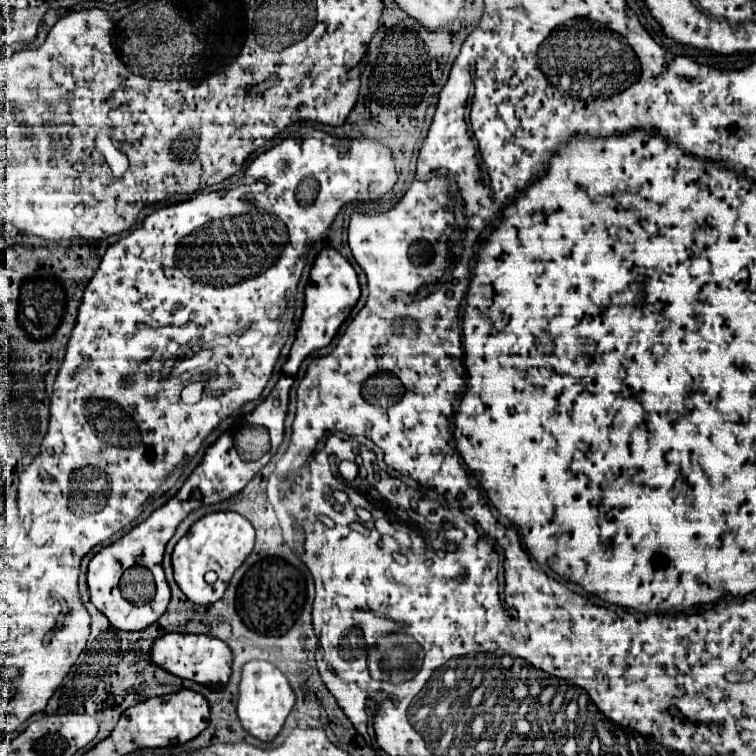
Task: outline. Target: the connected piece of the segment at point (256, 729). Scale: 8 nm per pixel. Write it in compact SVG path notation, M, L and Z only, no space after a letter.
M250 660L244 664L242 668L242 676L240 676L240 686L238 686L238 718L242 722L242 728L256 736L258 740L274 740L276 734L280 732L288 712L294 706L294 692L286 680L286 676L272 664L266 660Z

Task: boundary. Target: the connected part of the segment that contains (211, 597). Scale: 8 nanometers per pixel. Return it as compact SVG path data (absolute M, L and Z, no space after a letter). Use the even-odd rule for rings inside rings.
M212 512L202 516L192 524L188 534L176 544L172 552L172 566L174 566L174 580L180 590L186 594L188 600L194 604L212 604L222 598L232 574L238 566L248 558L254 546L254 528L252 524L240 516L238 512ZM214 570L218 580L214 584L204 582L204 574Z

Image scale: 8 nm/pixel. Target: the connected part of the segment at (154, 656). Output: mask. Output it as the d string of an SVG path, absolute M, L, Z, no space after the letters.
M170 632L170 634L156 638L156 642L152 644L152 650L150 650L150 660L158 668L164 668L178 678L188 678L188 680L194 680L194 682L206 684L206 686L220 686L220 684L224 686L230 678L232 652L222 640L218 640L214 636Z

